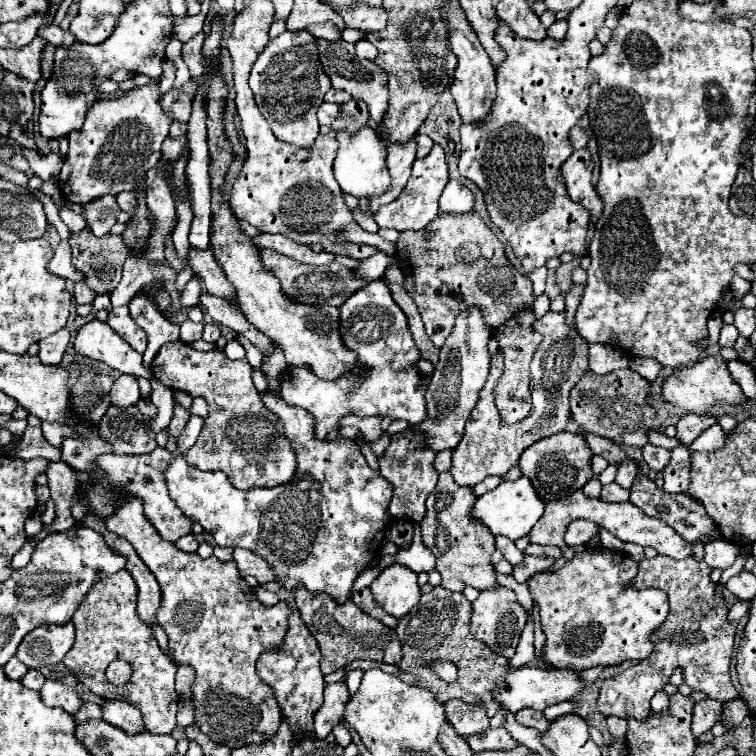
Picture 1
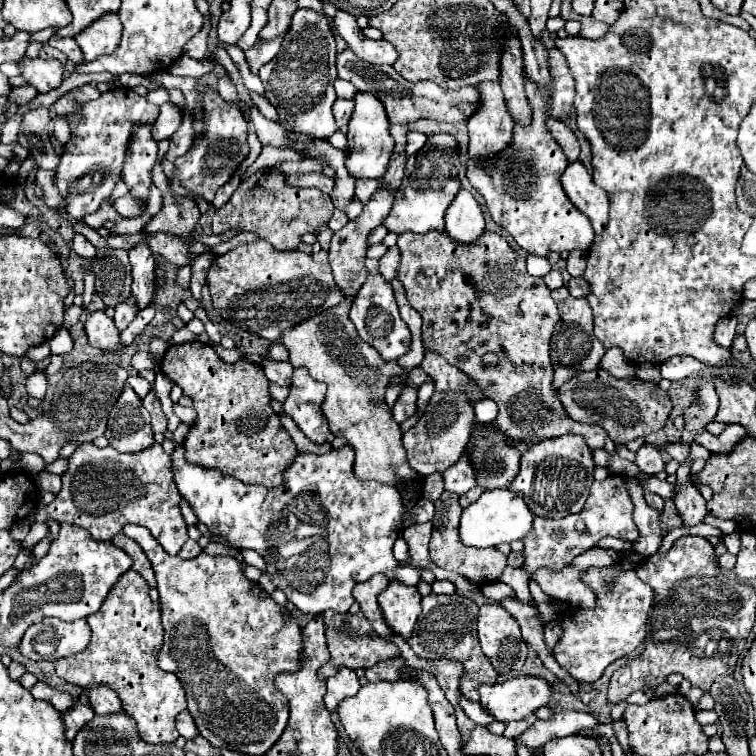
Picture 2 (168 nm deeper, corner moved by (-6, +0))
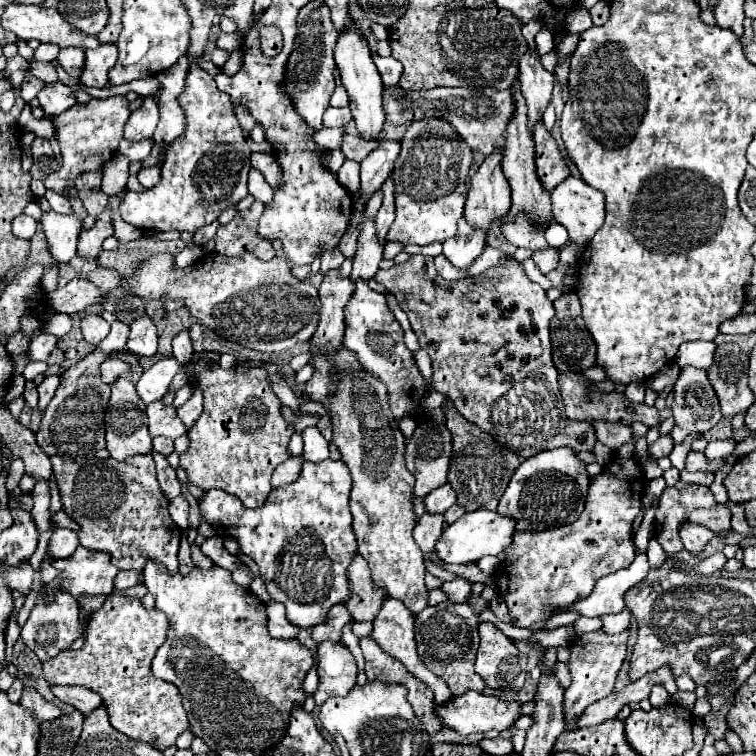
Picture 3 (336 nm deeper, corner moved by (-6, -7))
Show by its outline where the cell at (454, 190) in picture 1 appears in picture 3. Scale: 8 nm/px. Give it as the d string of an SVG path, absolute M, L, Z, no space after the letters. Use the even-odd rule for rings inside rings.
M461 218L457 226L457 234L443 244L443 254L453 266L465 270L483 252L485 232L473 228L465 218Z

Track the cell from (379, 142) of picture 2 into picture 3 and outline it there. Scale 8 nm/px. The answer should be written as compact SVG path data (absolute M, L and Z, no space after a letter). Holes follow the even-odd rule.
M357 26L339 34L339 42L335 46L335 62L337 62L337 68L341 70L341 80L343 80L343 86L345 86L347 94L349 94L349 100L351 100L349 108L353 112L353 120L357 124L357 130L359 130L361 138L379 142L379 134L383 132L383 126L385 126L385 112L381 108L383 82L381 82L377 66L371 58L369 46L367 46L367 42L361 36Z

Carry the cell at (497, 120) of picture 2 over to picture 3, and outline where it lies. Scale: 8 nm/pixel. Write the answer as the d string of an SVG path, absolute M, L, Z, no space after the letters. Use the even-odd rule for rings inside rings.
M503 148L493 150L471 176L471 188L465 202L465 220L481 230L487 230L491 220L501 218L511 208L511 188L501 170L501 158Z

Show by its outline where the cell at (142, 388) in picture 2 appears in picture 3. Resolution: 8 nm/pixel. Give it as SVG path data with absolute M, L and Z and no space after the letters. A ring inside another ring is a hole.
M163 358L159 362L155 362L151 368L147 368L143 372L143 376L139 378L139 382L135 384L139 398L145 404L151 404L155 400L161 400L163 394L167 392L173 376L177 372L181 372L181 364L175 358Z

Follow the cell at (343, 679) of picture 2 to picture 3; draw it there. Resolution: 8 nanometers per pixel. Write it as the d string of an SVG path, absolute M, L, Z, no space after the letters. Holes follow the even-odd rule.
M331 642L319 644L317 672L319 672L319 688L313 696L317 706L321 706L325 698L347 696L357 684L355 658L343 644L331 644Z

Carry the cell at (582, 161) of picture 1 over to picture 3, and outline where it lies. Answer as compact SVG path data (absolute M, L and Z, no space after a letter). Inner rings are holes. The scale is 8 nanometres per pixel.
M569 176L551 192L553 218L563 224L569 238L585 246L605 220L605 196L585 180Z

